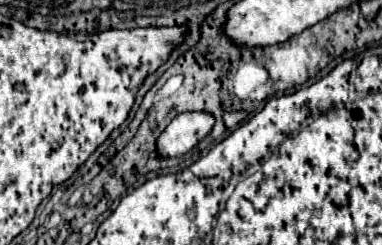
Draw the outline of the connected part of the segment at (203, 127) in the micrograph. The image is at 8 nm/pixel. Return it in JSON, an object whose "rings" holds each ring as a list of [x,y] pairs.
{"rings":[[[210,112],[178,114],[158,138],[160,156],[182,156],[190,152],[202,138],[206,138],[216,120]]]}

